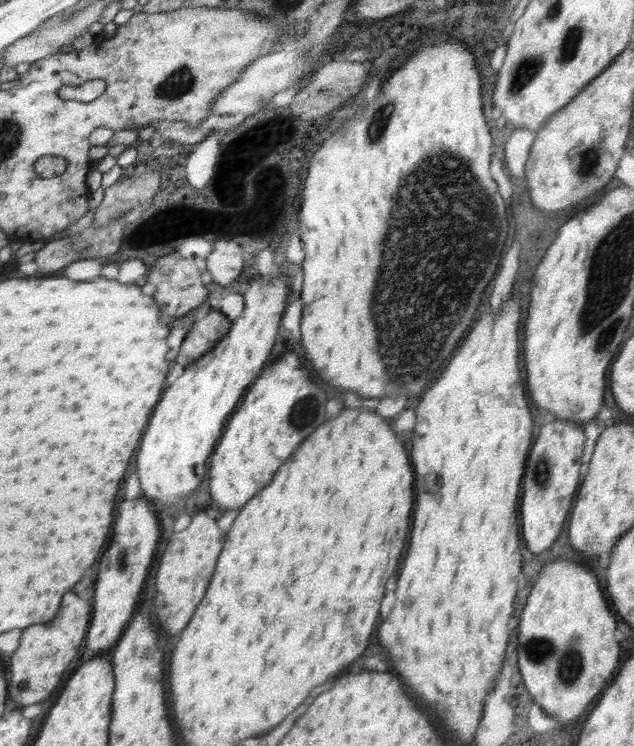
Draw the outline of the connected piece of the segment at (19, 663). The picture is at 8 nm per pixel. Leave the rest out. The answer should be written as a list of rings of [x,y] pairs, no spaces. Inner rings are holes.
[[[68,592],[64,596],[64,608],[60,608],[60,616],[52,620],[52,624],[44,624],[42,630],[24,630],[20,638],[20,648],[14,652],[12,662],[10,662],[10,672],[12,672],[12,700],[18,702],[20,706],[30,706],[46,700],[58,682],[62,680],[64,670],[76,656],[78,646],[84,640],[84,634],[88,628],[90,620],[90,606],[86,600],[78,598],[76,594]]]

